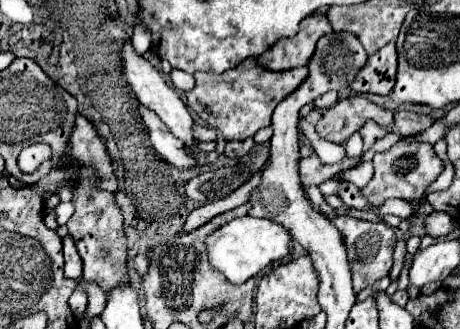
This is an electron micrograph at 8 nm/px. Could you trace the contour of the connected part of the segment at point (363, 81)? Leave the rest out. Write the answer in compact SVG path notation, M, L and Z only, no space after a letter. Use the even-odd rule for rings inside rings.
M390 42L368 58L368 62L356 74L356 78L348 88L358 94L372 92L372 94L386 96L390 94L394 80L396 80L396 48L394 42Z

